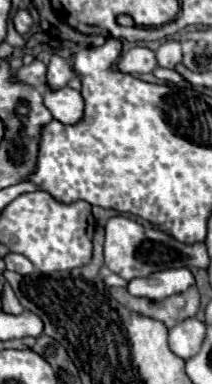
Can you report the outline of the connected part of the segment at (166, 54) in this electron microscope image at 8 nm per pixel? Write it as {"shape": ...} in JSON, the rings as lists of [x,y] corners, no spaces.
{"shape":[[[165,41],[157,49],[157,61],[161,67],[175,69],[177,63],[181,63],[181,43],[179,41]]]}

